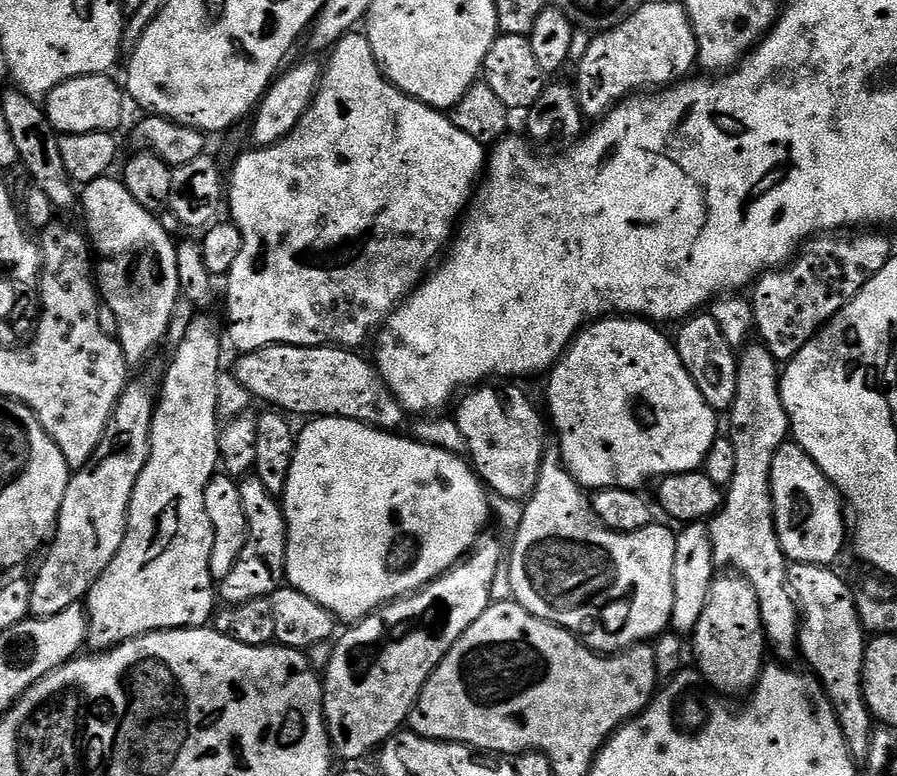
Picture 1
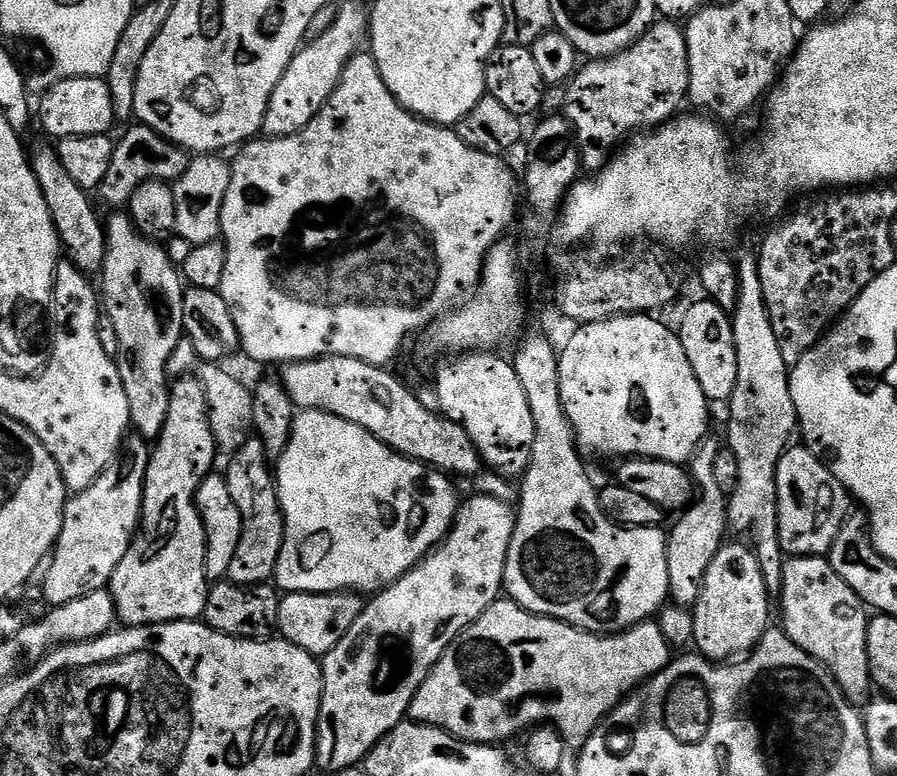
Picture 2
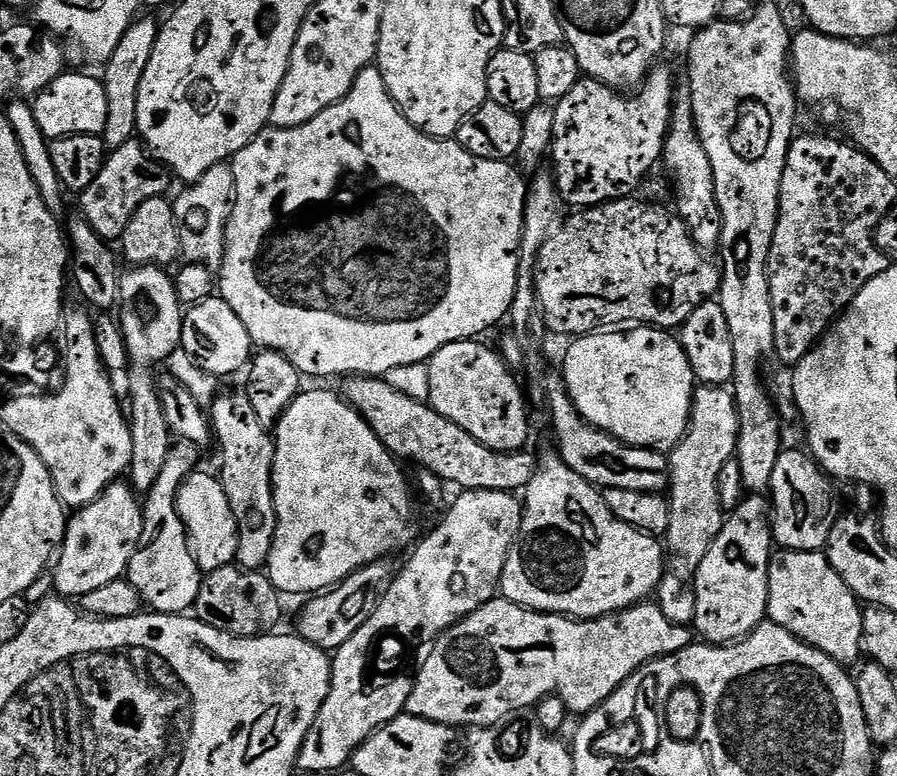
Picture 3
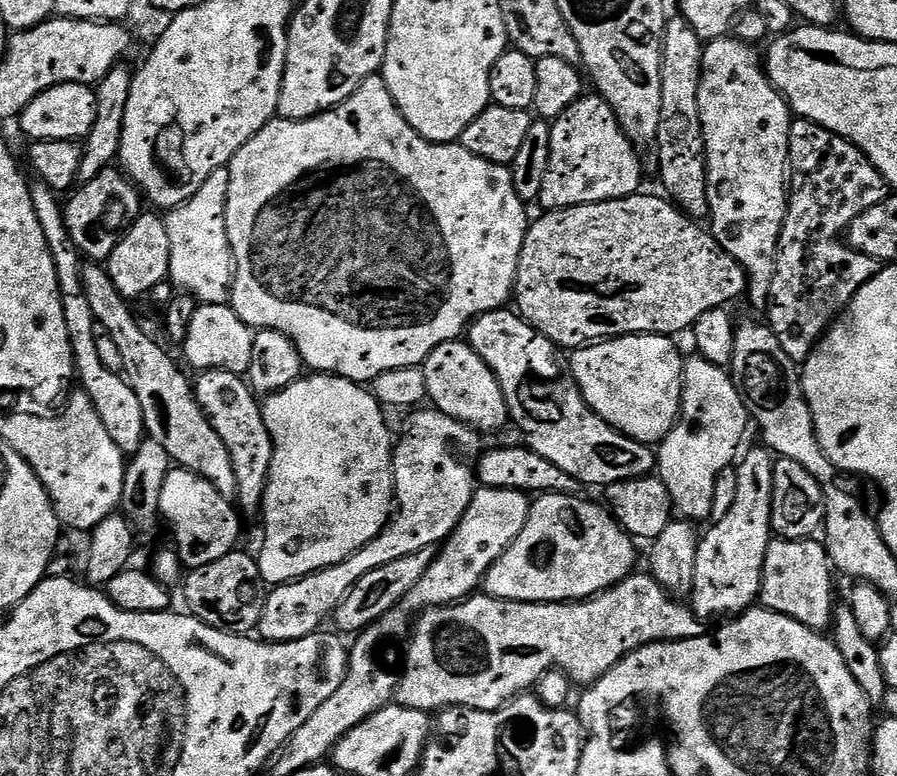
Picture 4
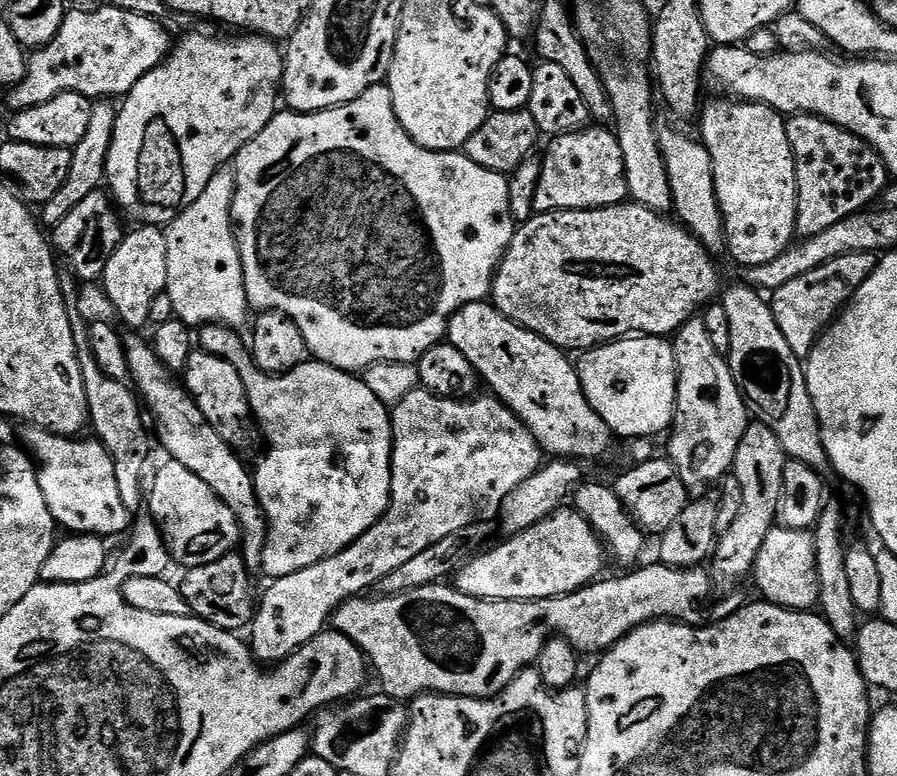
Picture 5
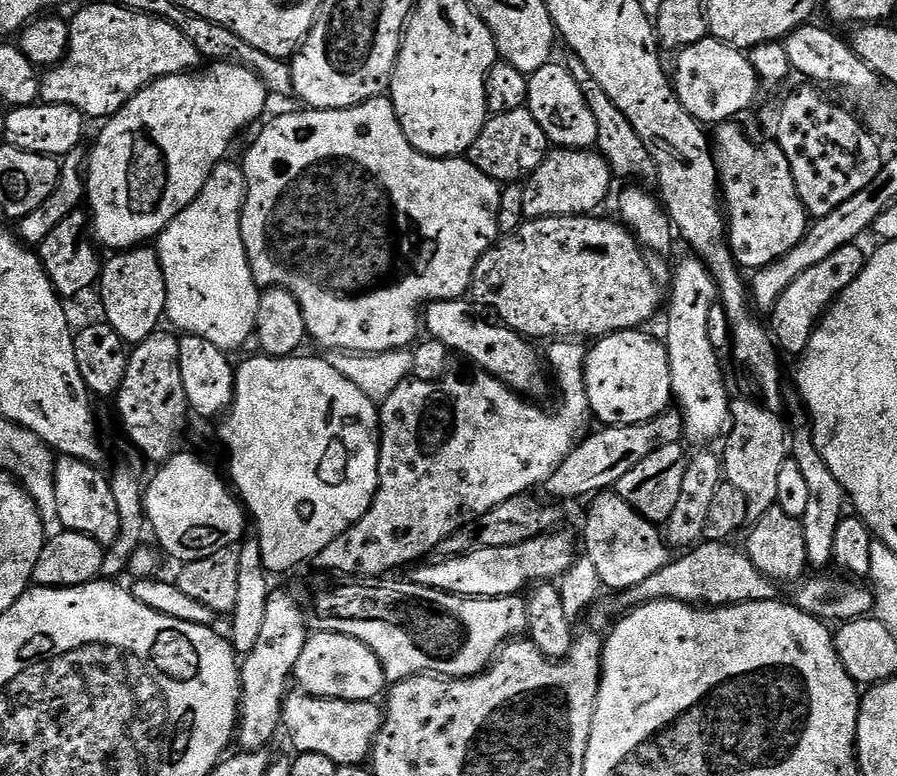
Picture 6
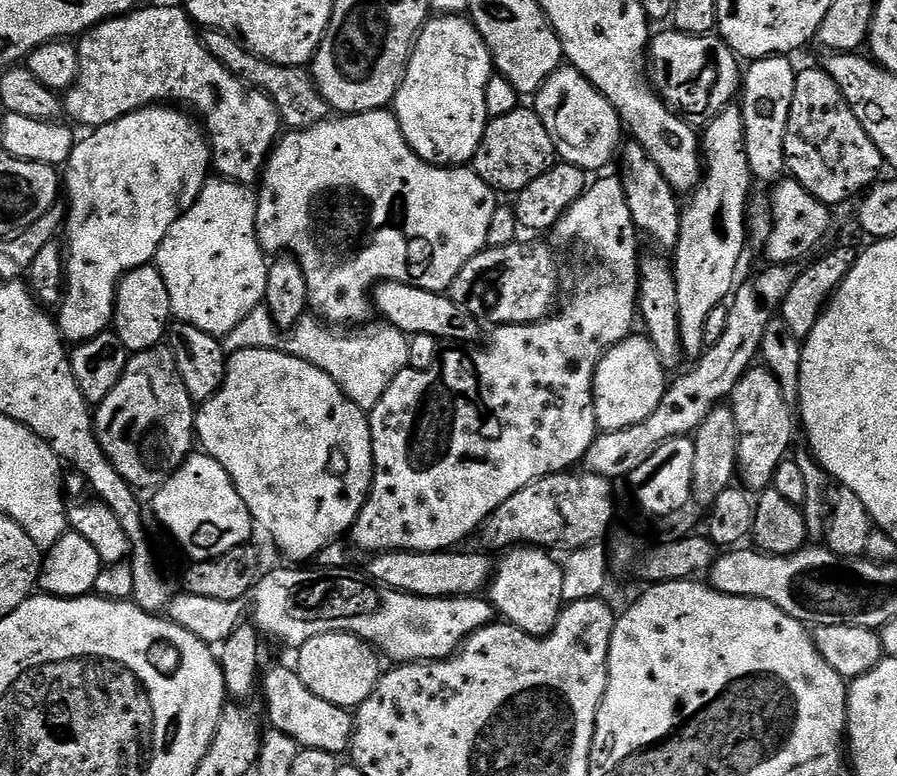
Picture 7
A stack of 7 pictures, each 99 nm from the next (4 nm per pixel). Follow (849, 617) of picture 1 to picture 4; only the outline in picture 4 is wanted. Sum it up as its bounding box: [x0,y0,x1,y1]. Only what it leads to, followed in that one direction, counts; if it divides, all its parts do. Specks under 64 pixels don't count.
[759,539,838,630]

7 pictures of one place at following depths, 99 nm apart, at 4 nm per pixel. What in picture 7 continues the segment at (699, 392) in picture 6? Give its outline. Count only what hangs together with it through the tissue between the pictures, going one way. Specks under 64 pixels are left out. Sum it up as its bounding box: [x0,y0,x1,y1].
[674,107,754,358]

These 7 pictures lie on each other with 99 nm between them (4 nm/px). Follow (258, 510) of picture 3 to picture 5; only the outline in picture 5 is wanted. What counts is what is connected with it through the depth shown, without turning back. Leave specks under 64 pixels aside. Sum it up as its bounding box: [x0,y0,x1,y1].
[182,350,258,454]

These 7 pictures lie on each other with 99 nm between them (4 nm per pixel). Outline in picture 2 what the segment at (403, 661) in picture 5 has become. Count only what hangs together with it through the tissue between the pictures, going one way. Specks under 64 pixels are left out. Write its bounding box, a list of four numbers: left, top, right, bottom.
[408,598,674,750]

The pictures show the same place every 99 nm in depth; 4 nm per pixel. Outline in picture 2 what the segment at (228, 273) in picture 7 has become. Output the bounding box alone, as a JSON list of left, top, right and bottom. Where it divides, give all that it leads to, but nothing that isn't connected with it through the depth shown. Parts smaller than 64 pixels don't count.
[172,154,231,245]

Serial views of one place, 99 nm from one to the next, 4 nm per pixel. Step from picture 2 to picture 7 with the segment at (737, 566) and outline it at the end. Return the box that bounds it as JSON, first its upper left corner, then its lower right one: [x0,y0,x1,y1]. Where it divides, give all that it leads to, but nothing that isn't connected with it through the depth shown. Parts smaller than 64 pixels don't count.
[730,366,794,489]

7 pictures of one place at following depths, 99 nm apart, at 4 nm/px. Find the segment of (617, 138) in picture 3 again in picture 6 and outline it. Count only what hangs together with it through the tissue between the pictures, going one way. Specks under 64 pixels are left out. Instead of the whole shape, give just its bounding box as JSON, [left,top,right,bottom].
[524,148,614,220]

